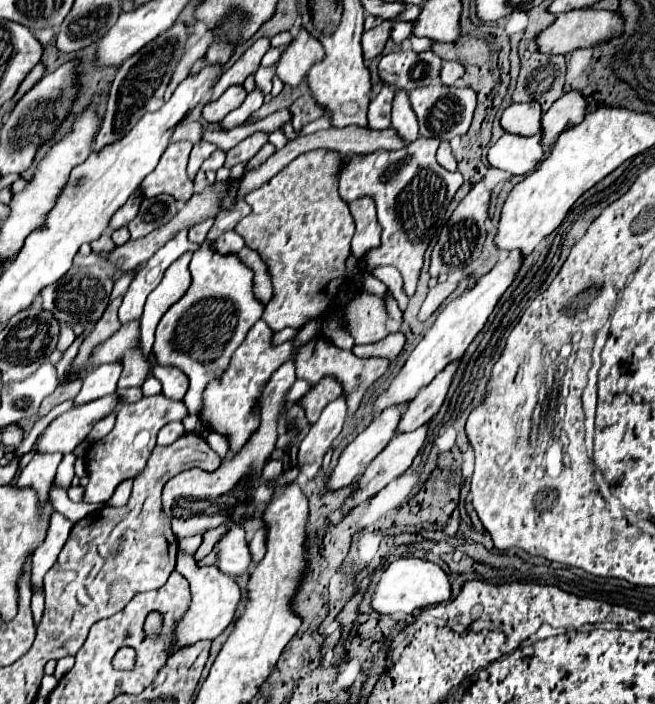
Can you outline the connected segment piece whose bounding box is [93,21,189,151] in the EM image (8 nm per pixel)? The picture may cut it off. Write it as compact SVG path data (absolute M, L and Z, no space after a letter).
M181 21L173 23L173 27L169 27L165 33L161 33L161 37L153 39L149 45L145 45L145 49L139 49L137 53L133 53L133 57L129 57L127 61L123 61L117 69L117 75L111 83L109 89L109 97L107 97L107 109L103 115L103 123L101 129L93 141L93 149L99 151L105 145L121 139L125 133L129 133L129 129L149 111L155 111L163 105L163 95L165 89L171 81L171 75L175 71L175 67L179 65L183 53L185 53L185 39L189 35L189 27Z

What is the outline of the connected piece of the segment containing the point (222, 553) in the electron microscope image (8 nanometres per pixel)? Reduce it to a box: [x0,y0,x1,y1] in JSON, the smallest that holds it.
[217,527,253,577]

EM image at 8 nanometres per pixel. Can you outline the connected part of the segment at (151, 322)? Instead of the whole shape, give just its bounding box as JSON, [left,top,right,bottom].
[139,251,193,357]

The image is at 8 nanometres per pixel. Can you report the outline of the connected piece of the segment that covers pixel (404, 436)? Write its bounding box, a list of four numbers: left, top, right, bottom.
[331,423,429,523]

